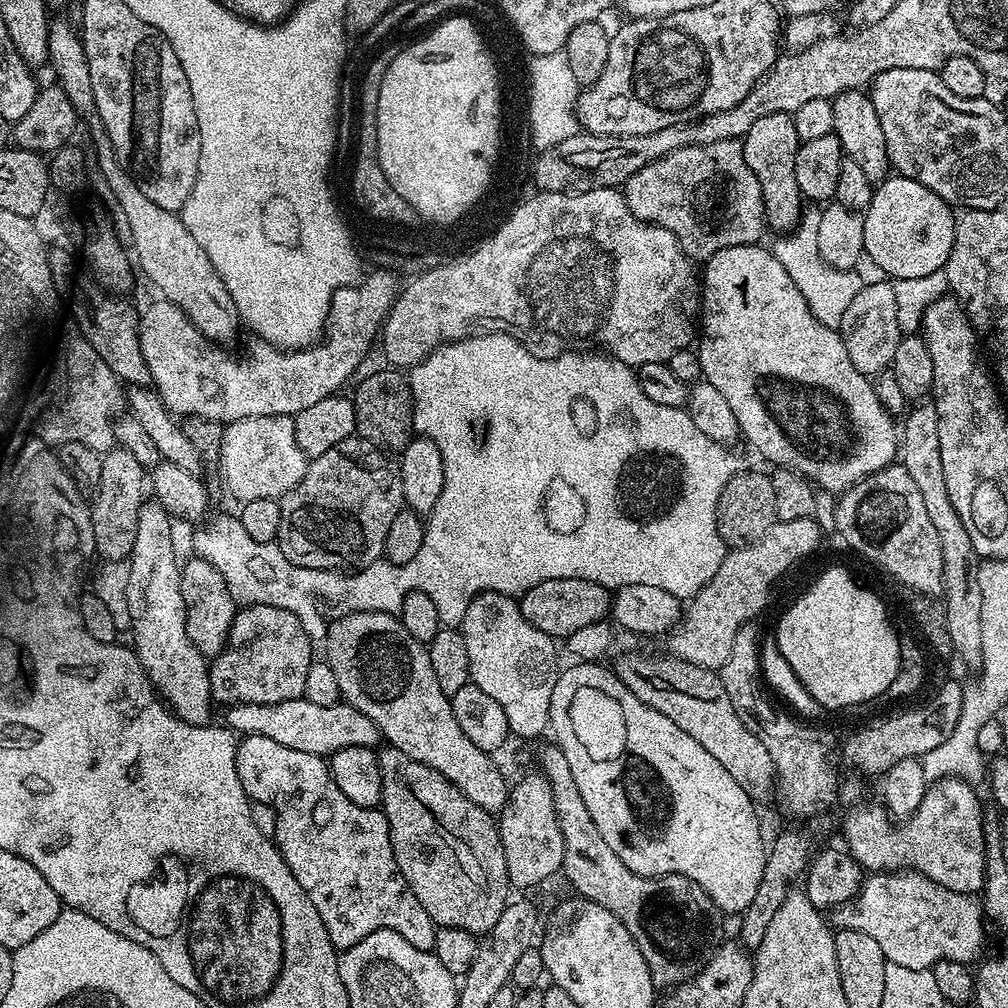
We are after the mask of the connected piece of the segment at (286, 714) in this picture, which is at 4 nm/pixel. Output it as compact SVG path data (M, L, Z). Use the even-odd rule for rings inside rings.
M301 698L277 704L233 704L225 712L228 713L223 723L241 737L262 734L264 738L274 738L274 742L282 746L325 758L346 746L376 748L382 740L378 726L374 726L374 722L370 722L362 710L347 702L334 706L314 706L314 702Z

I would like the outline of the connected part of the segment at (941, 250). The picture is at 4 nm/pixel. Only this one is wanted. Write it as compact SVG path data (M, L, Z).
M899 174L889 175L875 185L870 206L863 213L867 259L872 259L885 272L883 275L893 281L921 278L943 269L954 246L958 216L952 212L953 205L922 186L922 182Z

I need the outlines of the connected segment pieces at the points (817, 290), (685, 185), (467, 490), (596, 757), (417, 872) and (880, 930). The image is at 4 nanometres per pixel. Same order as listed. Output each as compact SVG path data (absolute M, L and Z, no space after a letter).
M805 211L801 215L799 224L792 231L775 237L776 241L770 244L770 250L778 258L778 262L786 266L786 274L794 278L794 286L798 286L802 298L806 298L806 306L810 306L810 314L814 314L818 322L839 329L842 314L846 314L850 301L854 299L854 294L858 294L862 280L855 276L857 274L855 271L831 268L822 262L818 254L818 226L816 223L819 220L819 211Z
M740 140L674 150L630 174L622 195L639 220L670 230L693 262L709 260L730 246L757 243L766 232L762 188L754 170L746 166Z
M482 332L434 349L421 364L407 373L407 378L412 391L412 431L416 436L424 436L436 443L438 450L442 450L444 467L442 498L438 498L438 502L434 502L434 510L427 513L424 537L422 546L418 546L418 554L405 564L392 564L387 558L381 558L351 574L344 570L327 572L317 568L299 568L286 558L286 554L282 554L279 544L254 542L254 538L246 534L242 522L235 515L213 515L207 523L200 526L205 528L197 530L192 544L196 547L195 555L212 564L214 570L224 576L226 586L237 605L265 604L290 610L290 614L294 614L298 622L302 622L306 634L316 638L321 635L326 621L333 614L399 613L404 596L411 591L421 591L434 602L441 625L458 626L463 622L475 596L499 594L516 598L526 590L538 586L538 582L546 582L550 578L582 578L586 582L601 584L609 590L618 589L623 584L659 586L669 594L691 598L698 590L702 590L702 586L706 586L706 582L710 582L710 578L714 578L714 574L718 574L718 566L722 566L726 555L726 545L718 534L716 507L724 483L737 471L736 456L725 445L708 440L706 434L702 434L702 430L698 430L698 426L690 422L684 408L658 406L658 402L650 402L650 398L646 398L646 394L642 394L638 386L633 365L623 364L611 354L597 354L592 350L563 352L549 360L540 360L513 336L504 332Z
M576 662L573 665L573 668L568 668L565 672L563 669L557 675L554 690L548 694L548 722L551 735L556 735L553 736L554 743L560 747L562 754L566 754L570 774L574 774L574 782L582 794L582 802L586 802L586 810L590 810L590 818L594 818L594 826L598 826L598 834L602 834L604 841L610 845L610 850L614 850L614 854L618 854L618 858L630 870L634 870L634 874L685 876L698 882L698 886L702 886L702 890L706 890L706 894L716 903L716 907L720 909L721 913L739 914L744 912L746 906L750 906L754 893L758 890L758 882L762 882L766 855L766 840L760 835L760 817L757 805L748 797L746 790L742 790L742 786L738 786L738 782L734 782L734 778L730 778L728 771L708 751L702 750L702 746L698 746L698 742L694 742L694 738L690 738L690 734L686 734L686 730L678 730L678 726L674 726L674 722L670 722L670 718L666 718L666 714L658 714L658 710L654 710L643 704L638 698L634 698L634 694L630 694L628 687L619 680L611 667L603 668L605 665L600 662Z
M384 746L379 749L378 755L382 774L380 803L390 826L390 846L394 846L399 872L437 927L462 929L475 936L484 935L498 922L502 910L510 902L506 854L502 850L497 817L470 802L458 786L438 774L438 770L410 758L410 754Z
M901 870L899 872L873 872L865 879L860 886L859 894L850 902L846 902L842 906L831 909L830 920L837 929L849 928L850 930L862 930L862 934L870 934L870 938L874 938L874 942L878 942L885 960L889 964L897 964L898 966L906 966L909 970L931 970L935 964L943 960L950 962L958 962L959 964L971 965L981 959L980 951L984 948L984 924L986 925L986 917L984 905L975 895L967 892L951 892L946 890L946 886L942 886L938 882L934 882L930 878L926 878L921 872L911 870Z

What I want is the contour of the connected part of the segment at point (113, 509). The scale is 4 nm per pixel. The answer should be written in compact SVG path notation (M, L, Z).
M119 446L109 448L101 455L100 461L102 472L98 477L95 495L90 500L95 555L100 556L101 561L127 560L132 555L134 534L138 534L140 505L146 500L146 469L139 464L130 450Z

